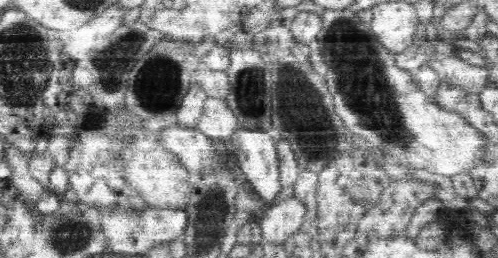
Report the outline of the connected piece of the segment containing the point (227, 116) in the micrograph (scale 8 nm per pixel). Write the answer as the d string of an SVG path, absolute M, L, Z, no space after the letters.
M208 97L197 127L208 138L216 140L216 142L224 140L228 144L232 134L236 132L238 124L236 115L230 108L226 108L226 104L222 100Z

